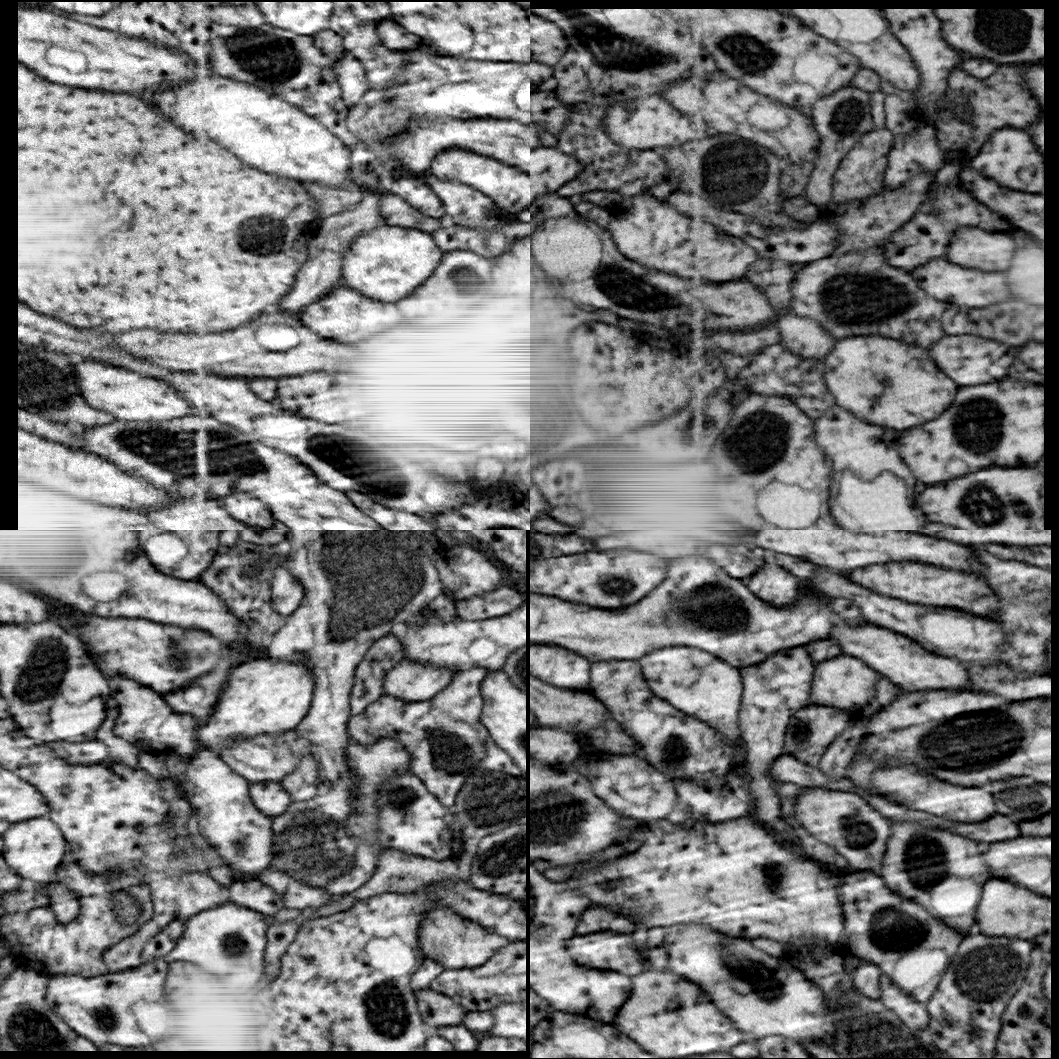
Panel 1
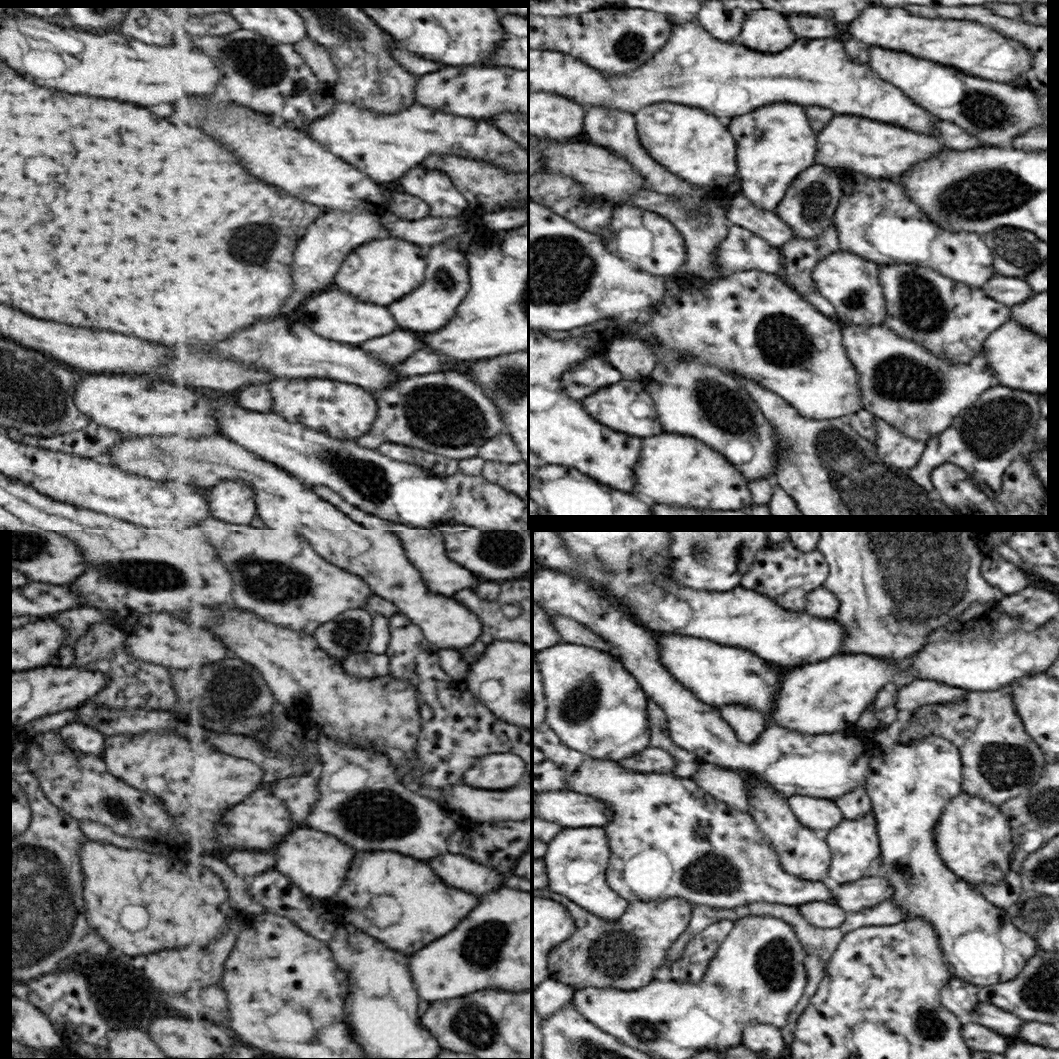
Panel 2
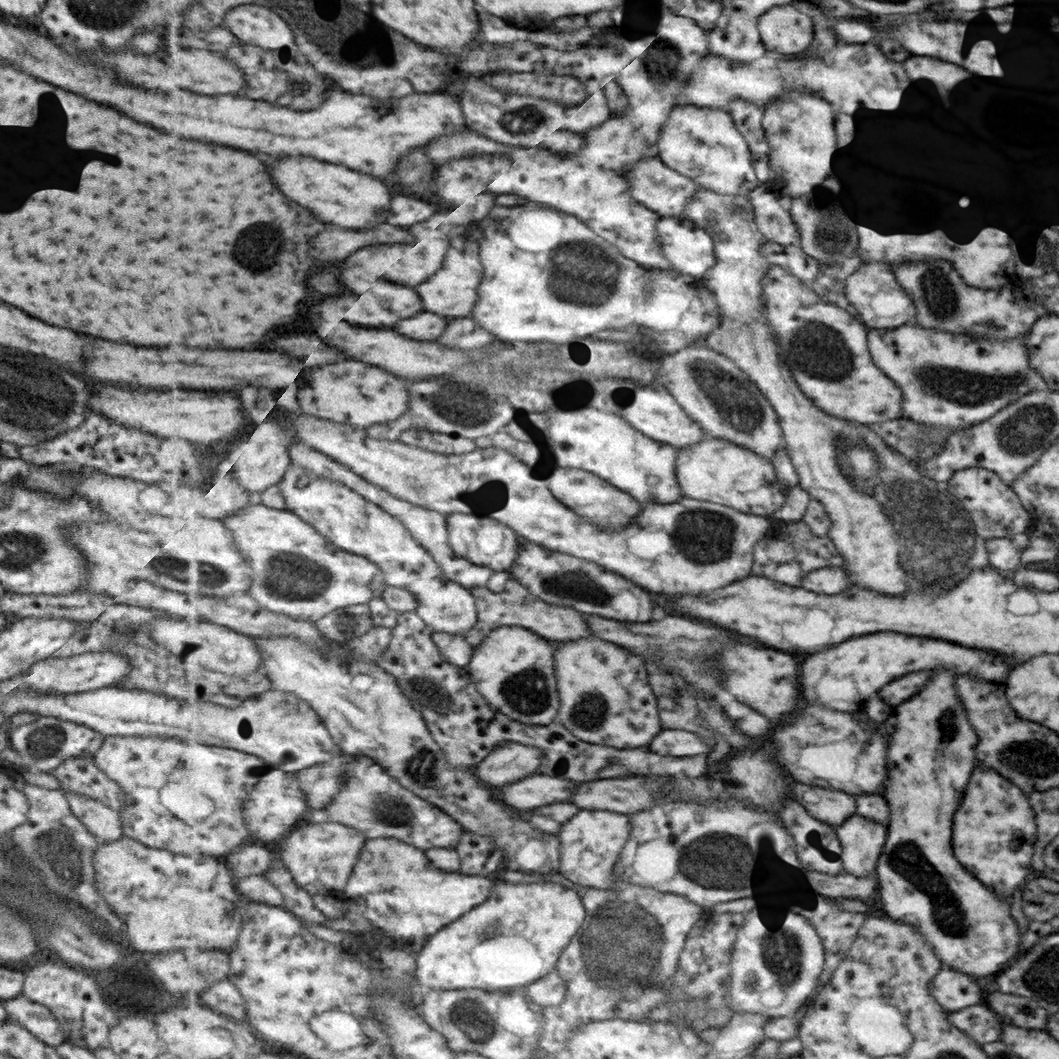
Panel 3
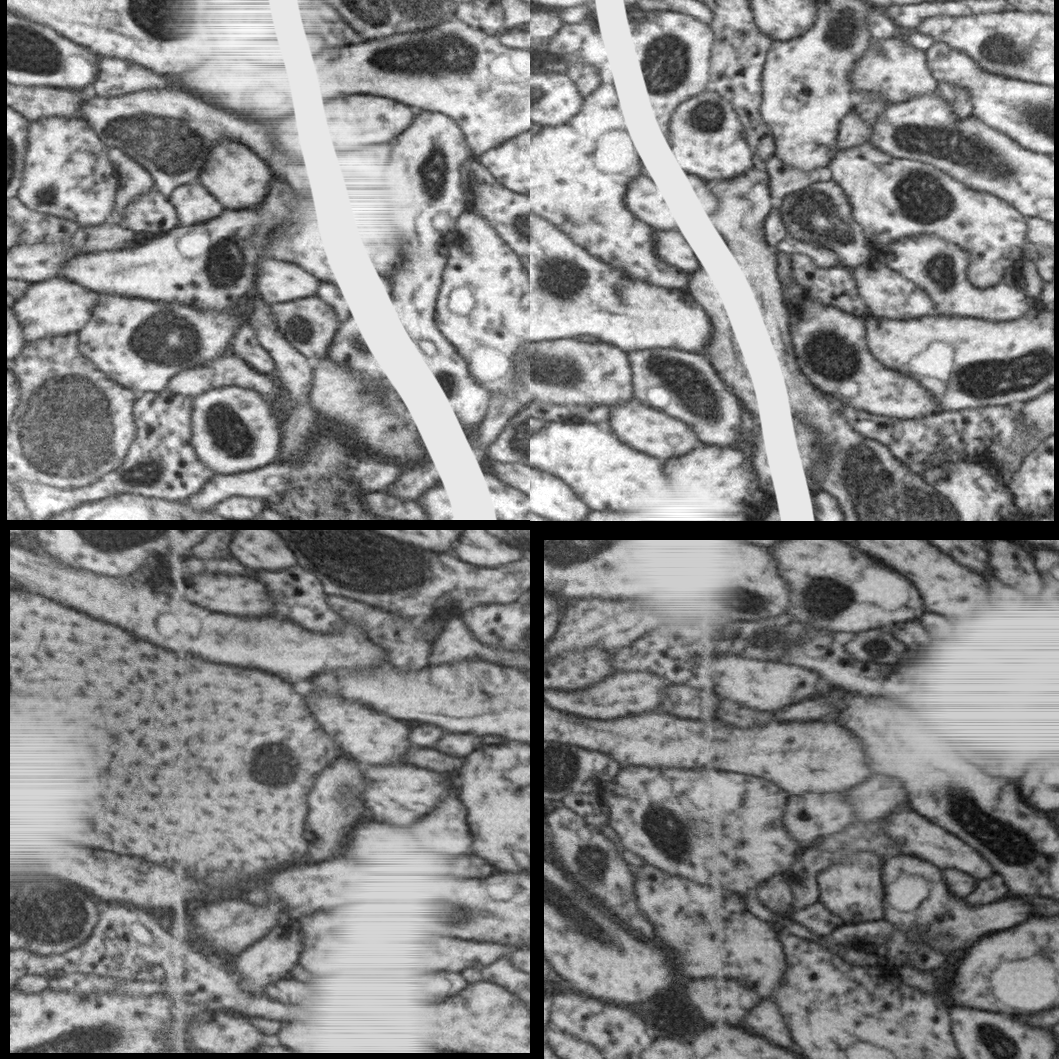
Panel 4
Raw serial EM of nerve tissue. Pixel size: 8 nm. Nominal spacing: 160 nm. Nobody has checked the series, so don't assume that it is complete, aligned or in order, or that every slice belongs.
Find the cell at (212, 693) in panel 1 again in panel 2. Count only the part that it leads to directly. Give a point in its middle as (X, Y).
(748, 723)

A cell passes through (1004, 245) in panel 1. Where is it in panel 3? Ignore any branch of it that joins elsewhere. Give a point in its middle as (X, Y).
(510, 762)

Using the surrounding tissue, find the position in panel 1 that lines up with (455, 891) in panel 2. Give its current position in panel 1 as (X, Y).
(957, 372)

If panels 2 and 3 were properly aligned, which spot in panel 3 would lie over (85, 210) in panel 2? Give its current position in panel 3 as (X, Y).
(78, 212)

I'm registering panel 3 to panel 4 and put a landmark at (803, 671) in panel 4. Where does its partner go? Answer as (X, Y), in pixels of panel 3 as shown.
(284, 646)

